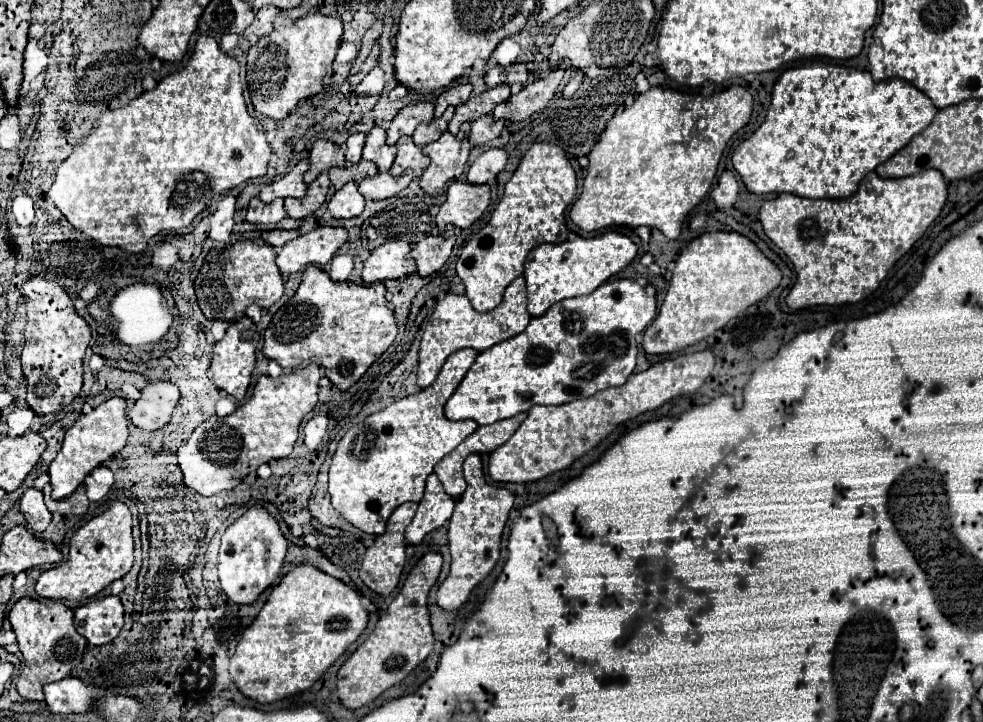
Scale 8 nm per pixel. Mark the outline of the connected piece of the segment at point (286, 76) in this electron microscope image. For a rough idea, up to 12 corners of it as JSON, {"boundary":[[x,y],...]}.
{"boundary":[[276,18],[248,50],[254,110],[284,120],[330,84],[342,22]]}

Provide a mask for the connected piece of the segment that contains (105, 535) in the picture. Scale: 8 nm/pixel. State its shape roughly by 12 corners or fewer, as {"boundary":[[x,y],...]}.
{"boundary":[[124,502],[76,530],[42,598],[82,602],[134,562]]}

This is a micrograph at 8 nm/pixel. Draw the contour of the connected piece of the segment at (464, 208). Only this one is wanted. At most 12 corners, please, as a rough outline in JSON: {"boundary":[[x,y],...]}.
{"boundary":[[454,180],[438,222],[472,226],[490,204],[488,184]]}

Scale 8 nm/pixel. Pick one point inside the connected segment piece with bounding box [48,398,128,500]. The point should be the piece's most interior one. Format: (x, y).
(96, 436)

